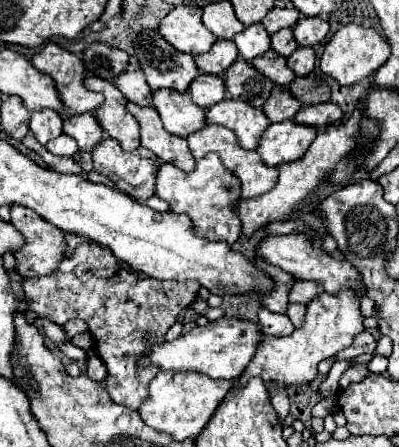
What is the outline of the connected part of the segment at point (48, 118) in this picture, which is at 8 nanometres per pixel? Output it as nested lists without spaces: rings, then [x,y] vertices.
[[[41,109],[31,113],[29,129],[33,131],[39,143],[47,143],[49,139],[55,139],[61,133],[61,125],[63,125],[63,119],[53,109]]]

